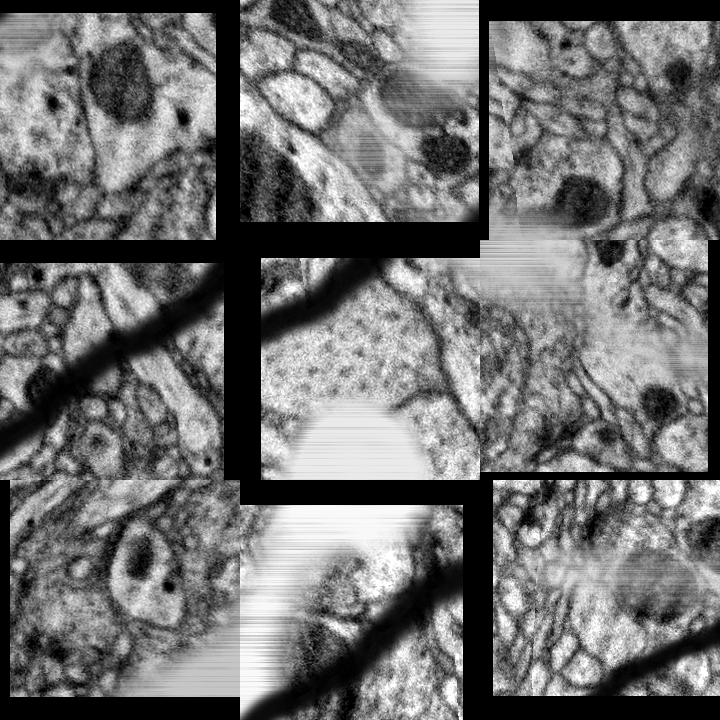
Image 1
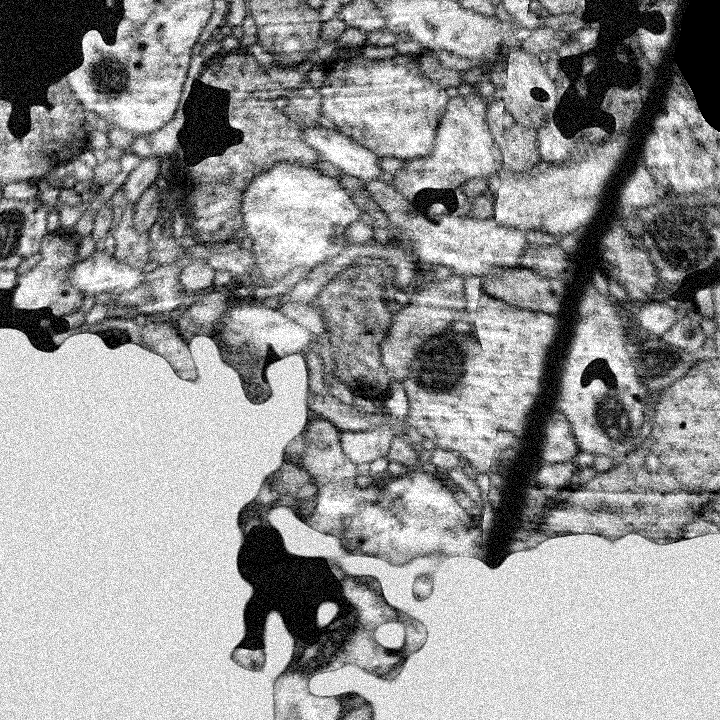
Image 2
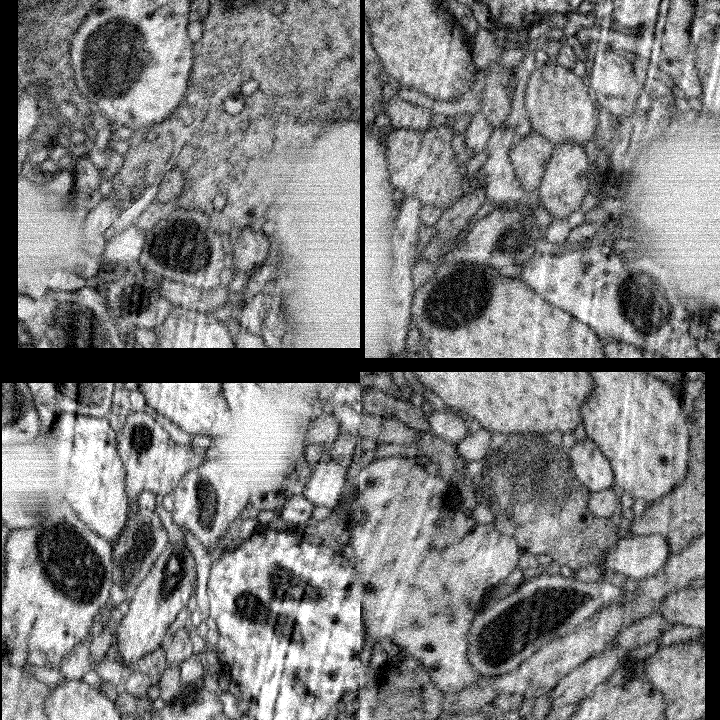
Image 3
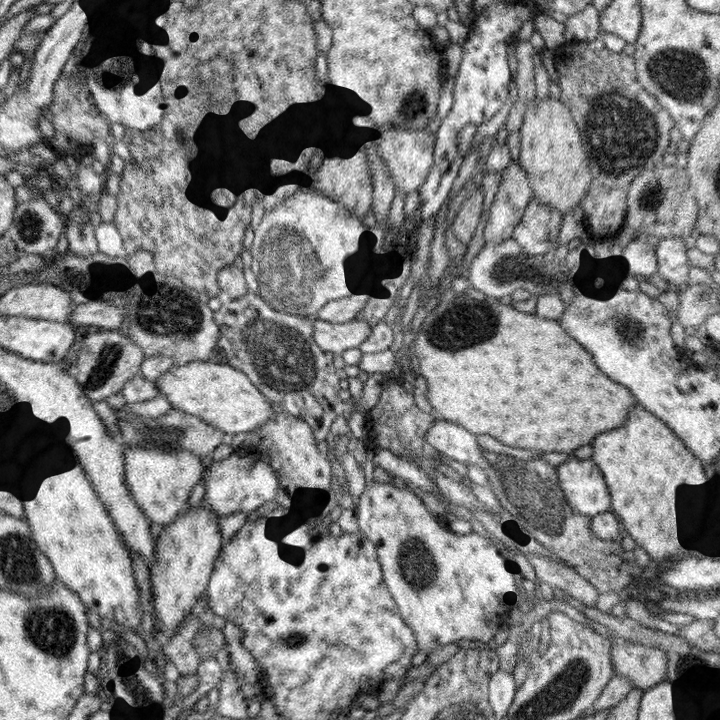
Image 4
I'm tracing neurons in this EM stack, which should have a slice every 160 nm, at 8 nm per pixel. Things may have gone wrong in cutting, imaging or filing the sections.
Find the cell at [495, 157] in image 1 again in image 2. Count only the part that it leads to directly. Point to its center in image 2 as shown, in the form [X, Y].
[430, 545]

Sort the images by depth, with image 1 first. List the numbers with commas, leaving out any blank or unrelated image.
1, 4, 3, 2

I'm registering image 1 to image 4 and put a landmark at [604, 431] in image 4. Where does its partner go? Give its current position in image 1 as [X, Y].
[387, 399]

